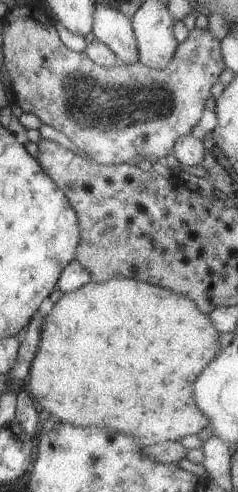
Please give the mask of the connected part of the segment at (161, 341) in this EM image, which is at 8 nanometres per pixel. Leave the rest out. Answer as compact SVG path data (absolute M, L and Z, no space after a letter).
M112 279L105 283L90 281L77 291L63 294L55 305L48 307L43 309L45 315L39 349L31 364L25 386L39 410L48 411L52 418L60 423L70 423L79 427L111 428L113 431L131 436L141 448L149 448L158 443L180 441L185 436L197 435L207 427L209 420L197 407L193 397L194 385L205 366L221 354L220 333L213 327L209 316L201 313L187 296L134 279Z

